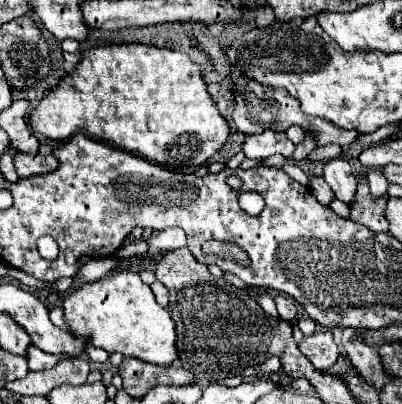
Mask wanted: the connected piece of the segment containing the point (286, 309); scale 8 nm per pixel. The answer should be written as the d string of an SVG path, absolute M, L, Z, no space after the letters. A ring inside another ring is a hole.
M277 295L275 297L275 305L277 305L277 311L279 311L279 315L281 315L281 319L283 321L287 321L287 323L291 323L291 321L295 321L297 319L297 305L295 305L295 301L291 299L291 297L287 297L287 295Z

